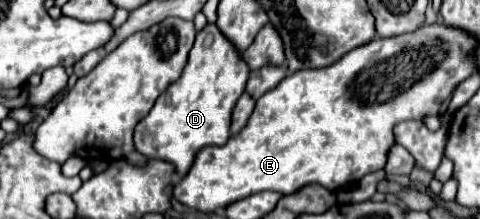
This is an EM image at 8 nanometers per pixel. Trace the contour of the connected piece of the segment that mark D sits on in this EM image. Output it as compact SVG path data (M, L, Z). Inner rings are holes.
M207 24L195 38L181 78L157 98L151 112L135 126L135 150L147 154L147 158L171 162L177 176L183 178L201 148L223 146L227 142L231 110L243 94L247 78L249 68L239 52L215 24Z

